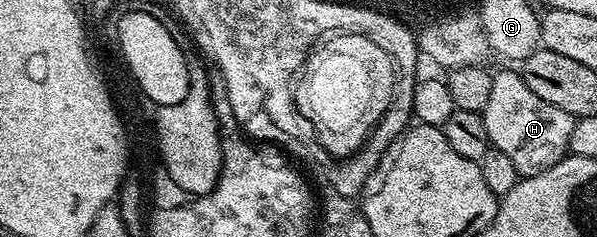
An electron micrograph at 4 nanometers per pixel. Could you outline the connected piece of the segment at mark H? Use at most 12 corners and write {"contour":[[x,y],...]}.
{"contour":[[516,70],[493,75],[490,144],[518,176],[569,150],[574,116]]}

